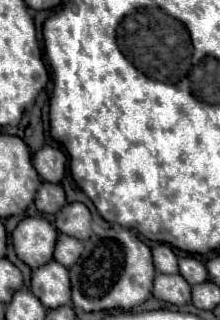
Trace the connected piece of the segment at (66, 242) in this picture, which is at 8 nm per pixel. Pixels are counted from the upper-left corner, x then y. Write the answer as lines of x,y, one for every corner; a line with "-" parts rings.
58,235
58,241
56,241
56,249
54,249
54,261
62,263
64,267
72,267
78,257
82,253
82,243
74,237
68,237
68,235

